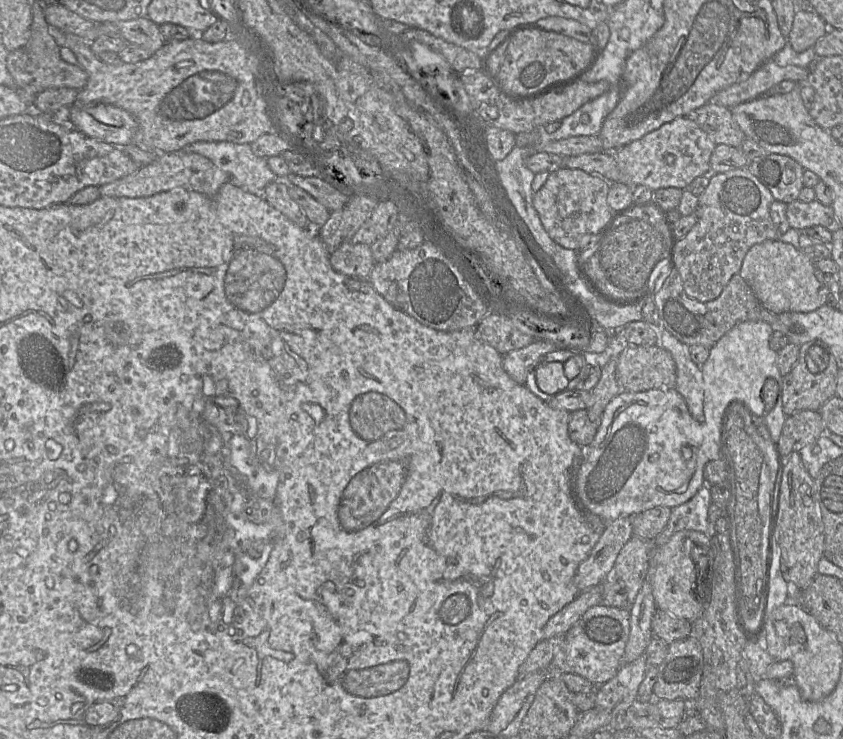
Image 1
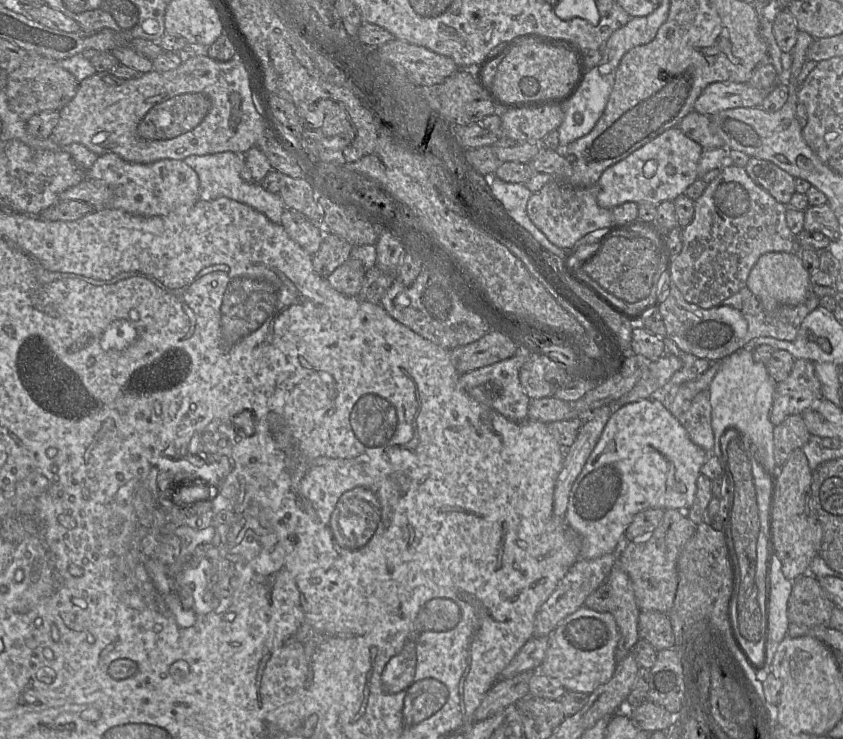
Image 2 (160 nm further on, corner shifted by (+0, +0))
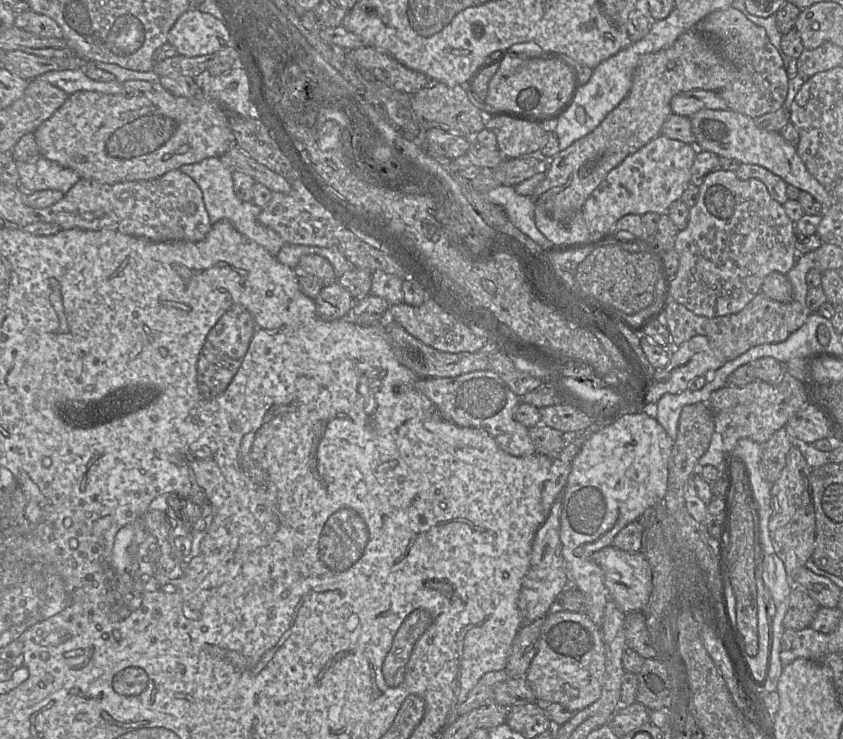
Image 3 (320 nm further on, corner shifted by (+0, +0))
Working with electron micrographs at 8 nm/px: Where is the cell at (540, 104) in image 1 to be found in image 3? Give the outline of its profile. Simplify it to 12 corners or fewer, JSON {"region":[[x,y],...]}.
{"region":[[490,118],[504,159],[539,155],[549,126]]}

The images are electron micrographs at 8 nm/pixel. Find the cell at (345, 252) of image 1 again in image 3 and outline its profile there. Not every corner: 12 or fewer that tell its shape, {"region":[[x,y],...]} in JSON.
{"region":[[338,281],[314,301],[324,321],[344,319],[354,303]]}

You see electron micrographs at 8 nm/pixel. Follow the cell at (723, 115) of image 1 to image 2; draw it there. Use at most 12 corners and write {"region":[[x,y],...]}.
{"region":[[696,111],[677,125],[704,150],[724,147],[710,117]]}

